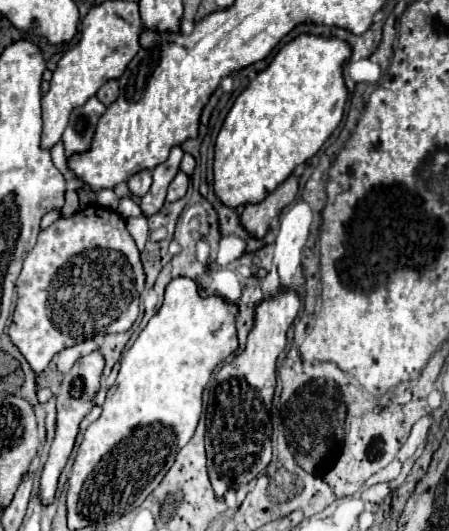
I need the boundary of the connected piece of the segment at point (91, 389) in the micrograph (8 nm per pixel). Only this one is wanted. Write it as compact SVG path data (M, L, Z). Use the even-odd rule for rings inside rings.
M96 349L92 351L90 355L78 359L74 363L74 367L64 375L64 381L62 381L62 389L60 389L60 395L56 397L56 407L58 407L58 419L56 419L56 437L54 437L54 443L52 443L52 449L50 449L50 455L48 455L48 461L42 469L42 475L40 475L40 501L42 505L50 505L54 501L54 495L56 495L56 485L58 485L58 477L64 469L64 465L68 463L68 457L72 453L72 447L74 447L74 441L76 441L76 435L78 435L78 427L80 427L80 421L90 413L92 405L94 405L94 395L100 387L100 375L102 375L102 369L104 369L104 357L102 353Z

